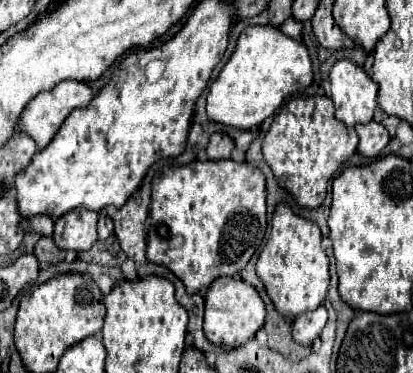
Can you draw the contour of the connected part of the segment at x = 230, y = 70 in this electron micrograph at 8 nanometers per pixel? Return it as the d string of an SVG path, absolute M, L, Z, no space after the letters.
M249 26L241 32L233 56L209 88L207 114L215 122L249 130L269 118L287 96L305 90L311 82L311 58L303 42L285 36L275 26Z

